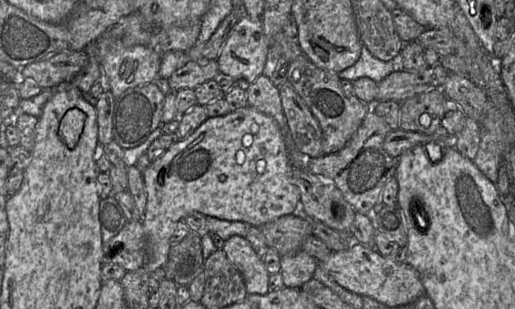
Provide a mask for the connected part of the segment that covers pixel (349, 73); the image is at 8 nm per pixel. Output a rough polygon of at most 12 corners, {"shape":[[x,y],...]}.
{"shape":[[362,44],[358,61],[341,71],[352,82],[369,77],[379,83],[393,71],[393,60],[375,57]]}

